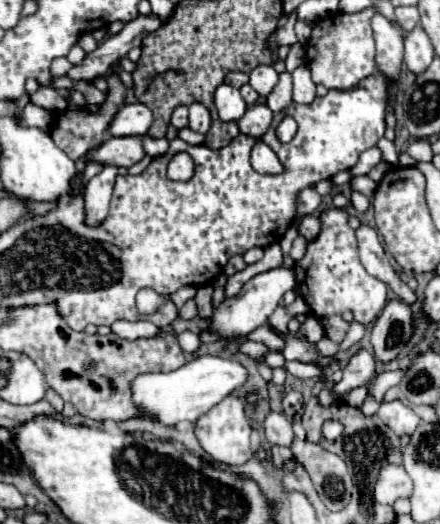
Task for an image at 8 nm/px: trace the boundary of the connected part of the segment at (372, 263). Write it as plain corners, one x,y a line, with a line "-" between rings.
360,226
356,230
356,238
358,238
358,250
360,250
360,260
362,260
364,268
374,278
388,284
406,304
412,304
416,300
416,294
398,278
398,274
390,266
376,230
370,226

